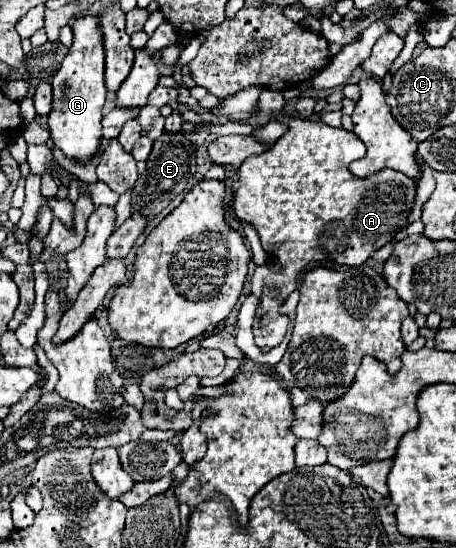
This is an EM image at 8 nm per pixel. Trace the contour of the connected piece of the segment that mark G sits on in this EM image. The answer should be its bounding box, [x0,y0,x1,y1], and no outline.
[48,17,106,163]

